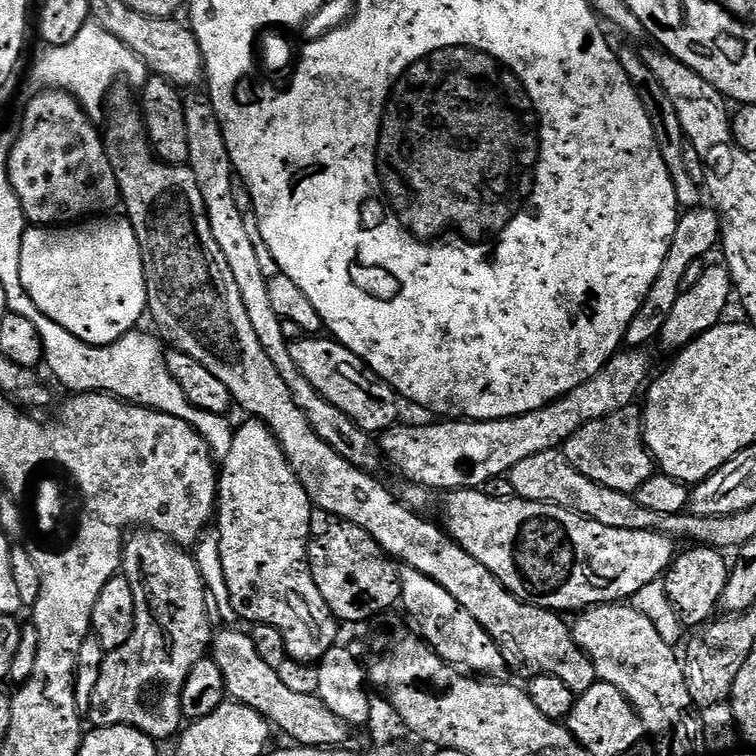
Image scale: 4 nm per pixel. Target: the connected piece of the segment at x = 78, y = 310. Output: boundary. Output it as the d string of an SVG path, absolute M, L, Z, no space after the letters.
M104 214L67 226L29 226L22 238L20 277L26 294L58 326L87 344L118 342L148 312L144 263L127 215Z

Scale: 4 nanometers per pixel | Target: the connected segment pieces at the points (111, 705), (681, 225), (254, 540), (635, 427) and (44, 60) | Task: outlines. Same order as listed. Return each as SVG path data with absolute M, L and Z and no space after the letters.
M136 530L131 533L124 541L124 554L122 557L122 574L130 582L130 590L134 598L134 630L130 634L130 638L122 646L118 646L114 651L107 653L104 657L104 665L102 666L102 674L98 674L98 687L94 690L94 698L91 706L88 707L86 716L97 728L109 728L110 726L130 726L142 730L151 736L157 742L163 742L167 736L175 737L181 731L182 721L184 720L184 711L182 710L182 686L186 686L186 678L190 674L190 670L198 661L205 659L206 653L209 651L212 638L214 635L214 625L208 620L206 610L206 589L204 579L196 565L196 557L191 551L185 550L179 544L173 544L172 541L166 539L161 532L151 530Z
M711 206L689 208L676 221L674 238L670 242L670 250L666 254L666 262L662 262L662 270L658 270L658 278L650 286L647 298L642 302L638 314L630 322L624 335L624 344L629 348L644 348L651 340L655 341L660 335L662 326L666 326L666 318L670 318L670 310L674 310L674 302L680 297L682 274L686 274L686 266L690 262L704 258L712 247L721 243L720 216Z
M248 418L245 421L241 428L233 431L230 454L222 457L222 467L218 472L218 531L222 571L226 574L226 586L230 586L230 602L241 621L269 624L278 629L293 661L319 662L326 650L337 643L338 621L326 606L322 594L318 594L318 586L314 586L314 578L308 568L308 535L314 505L302 482L298 482L275 434L261 420Z
M635 403L622 410L614 410L614 414L601 420L586 422L586 426L579 428L564 443L562 451L574 470L602 486L610 486L610 490L634 494L646 478L654 475L654 461L644 441L644 418Z
M90 22L78 30L78 35L66 46L48 46L45 52L32 64L28 80L36 90L63 90L76 97L89 116L99 117L106 108L108 93L117 83L116 76L128 76L127 83L143 86L149 78L150 69L144 60L126 45L114 38L110 30L104 30L95 22Z

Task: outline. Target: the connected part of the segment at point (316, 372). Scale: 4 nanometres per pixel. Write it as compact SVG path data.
M301 338L291 341L290 354L294 354L294 362L298 362L298 370L306 374L306 382L326 398L342 414L346 414L351 420L355 420L357 426L363 432L369 434L382 434L386 429L397 423L400 412L398 397L392 387L358 354L354 354L348 348L340 348L335 340L325 338L325 340L316 340L320 338Z

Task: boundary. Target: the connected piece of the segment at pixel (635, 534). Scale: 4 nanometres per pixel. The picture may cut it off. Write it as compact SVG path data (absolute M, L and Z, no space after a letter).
M460 488L443 499L444 516L448 519L446 531L460 543L462 550L482 562L510 594L525 604L549 608L551 612L569 614L598 604L627 601L642 586L661 579L674 559L671 536L646 530L614 530L614 526L602 526L602 522L588 520L562 506L519 498L499 500L474 488Z

